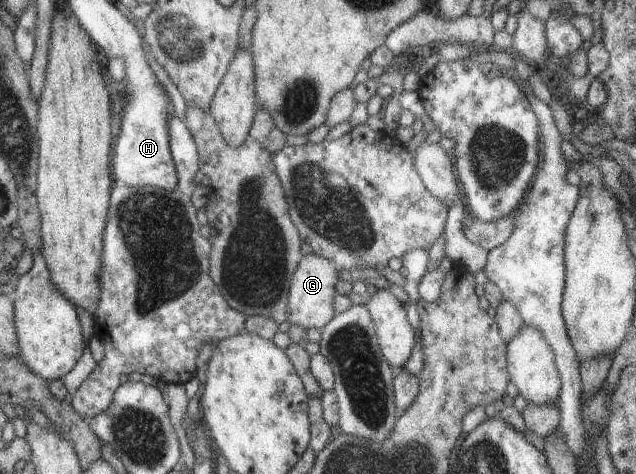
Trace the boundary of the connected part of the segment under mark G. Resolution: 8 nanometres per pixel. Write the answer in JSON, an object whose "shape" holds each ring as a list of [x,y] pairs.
{"shape":[[[314,253],[305,254],[296,265],[293,272],[289,295],[287,298],[287,321],[290,324],[298,324],[308,330],[319,328],[330,320],[335,312],[333,311],[333,298],[336,294],[336,282],[339,280],[339,268],[324,257]]]}

